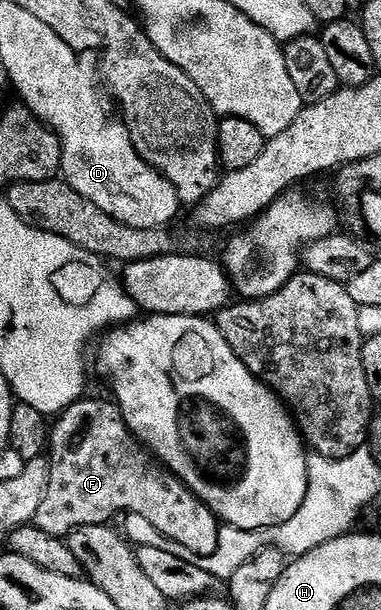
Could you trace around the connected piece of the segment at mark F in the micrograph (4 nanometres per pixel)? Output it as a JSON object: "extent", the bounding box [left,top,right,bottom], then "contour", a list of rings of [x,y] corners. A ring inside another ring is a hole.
{"extent":[32,399,220,559],"contour":[[[83,399],[72,407],[57,414],[56,420],[49,430],[48,460],[50,474],[44,503],[40,503],[40,511],[36,511],[32,525],[45,535],[69,538],[78,530],[89,525],[104,525],[113,522],[113,517],[135,513],[144,515],[148,522],[156,527],[167,540],[175,540],[186,547],[190,555],[198,559],[212,557],[220,549],[220,522],[210,508],[188,488],[179,477],[174,476],[165,465],[152,456],[149,449],[131,433],[121,409],[113,400],[89,401]]]}

